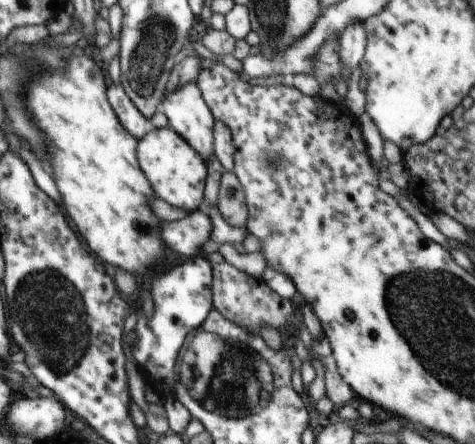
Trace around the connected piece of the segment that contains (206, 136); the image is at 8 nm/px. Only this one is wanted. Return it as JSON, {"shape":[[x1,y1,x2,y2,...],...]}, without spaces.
{"shape":[[195,82,168,93,160,108,169,120,169,128,206,163,214,157,214,118]]}

